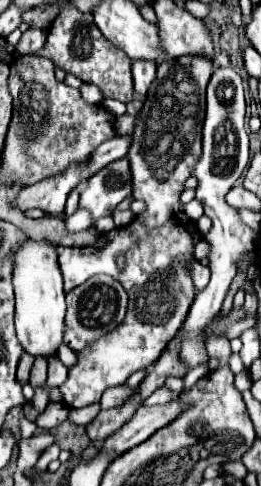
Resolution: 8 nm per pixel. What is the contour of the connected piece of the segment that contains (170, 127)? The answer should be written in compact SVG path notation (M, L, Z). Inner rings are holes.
M169 57L157 65L157 77L153 85L149 87L149 93L145 97L145 103L141 107L135 133L133 133L133 143L129 147L127 159L131 165L131 175L133 175L133 197L141 199L147 203L145 215L139 215L129 223L127 227L117 227L109 233L99 235L97 243L91 247L57 247L59 253L59 267L65 279L65 293L69 289L75 289L79 283L85 283L89 277L105 273L123 283L123 289L129 295L129 309L125 315L125 321L113 329L113 333L107 333L105 337L99 337L93 341L93 345L87 345L77 357L77 363L69 367L69 377L67 381L59 387L63 395L63 403L67 407L87 407L93 403L99 403L101 395L109 387L123 385L129 375L135 371L151 367L157 357L163 353L167 343L177 335L181 323L185 321L185 315L189 311L189 305L193 303L195 297L195 287L185 271L185 267L179 263L181 257L193 257L193 243L201 239L201 233L195 227L195 221L181 215L183 205L179 201L179 193L183 191L183 181L191 175L191 169L201 155L201 127L203 127L203 117L205 117L205 87L209 83L209 77L213 73L213 61L205 61L205 57ZM125 255L125 269L117 267L117 257Z

